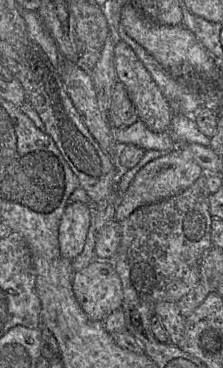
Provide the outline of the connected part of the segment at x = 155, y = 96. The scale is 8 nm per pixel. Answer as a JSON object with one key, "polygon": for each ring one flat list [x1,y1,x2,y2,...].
{"polygon":[[118,41,114,48,114,62,117,80,121,82,133,102,139,119,155,132,169,131,173,112,168,100,155,83,144,64,133,49,124,41]]}

